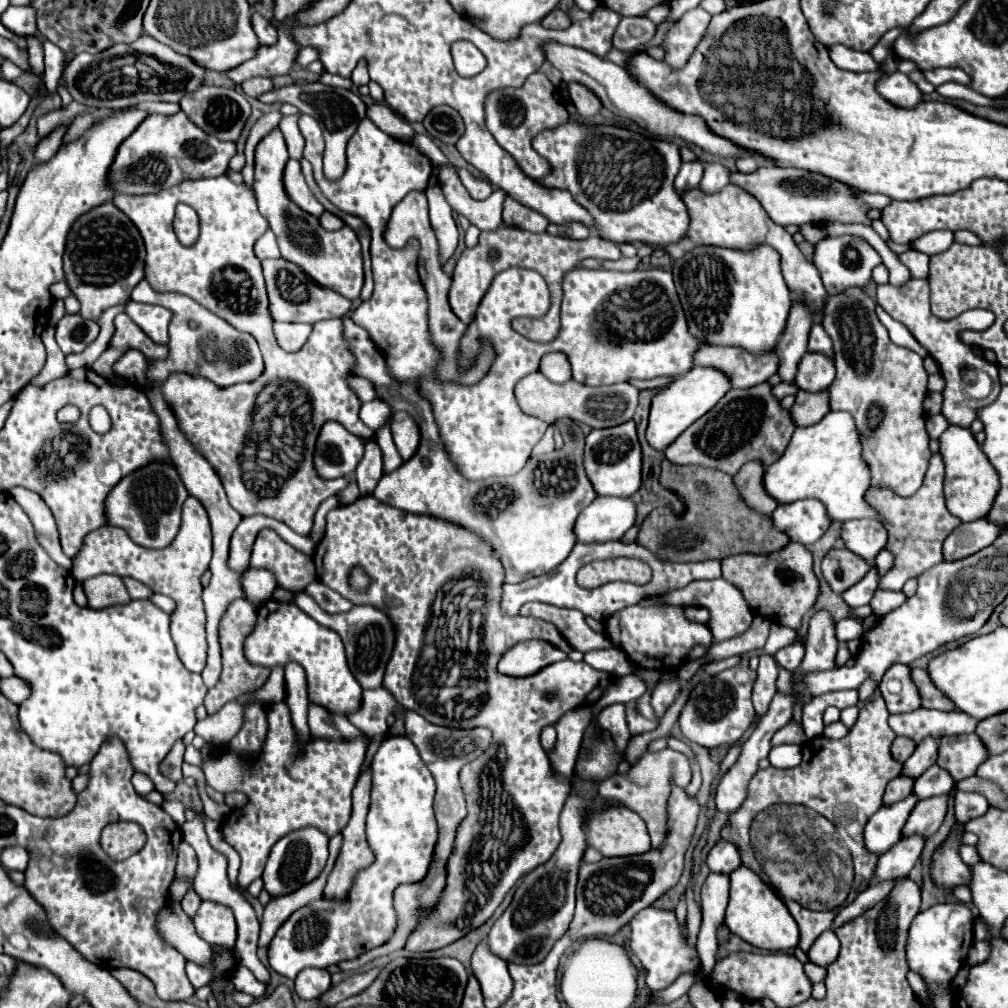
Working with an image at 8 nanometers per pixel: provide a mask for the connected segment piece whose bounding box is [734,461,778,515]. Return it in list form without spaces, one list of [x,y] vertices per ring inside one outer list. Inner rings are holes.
[[[760,461],[746,463],[734,475],[734,483],[740,489],[744,501],[760,513],[770,515],[778,507],[778,501],[774,501],[774,497],[770,497],[764,489],[764,465]]]

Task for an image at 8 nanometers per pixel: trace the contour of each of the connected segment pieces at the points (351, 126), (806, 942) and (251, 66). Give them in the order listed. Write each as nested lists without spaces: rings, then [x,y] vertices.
[[[308,83],[302,87],[300,85],[288,85],[288,87],[268,91],[268,93],[260,95],[258,101],[262,101],[262,103],[290,103],[290,105],[298,107],[300,113],[314,117],[320,123],[320,129],[322,129],[324,141],[326,141],[324,175],[328,179],[342,177],[342,173],[346,169],[346,143],[354,135],[356,125],[366,117],[366,105],[362,103],[362,99],[356,93],[352,93],[348,89],[328,87],[322,83]]]
[[[792,900],[784,901],[792,917],[796,919],[798,927],[800,927],[800,943],[798,947],[808,953],[808,949],[812,947],[812,943],[832,927],[832,921],[834,917],[840,913],[840,909],[834,909],[834,911],[810,911],[810,909],[804,909],[802,905],[793,903]]]
[[[278,27],[278,41],[270,47],[260,47],[258,55],[234,69],[228,71],[228,77],[240,85],[246,79],[252,77],[276,77],[276,75],[286,75],[296,59],[298,47],[290,39],[290,35],[284,31],[284,27]]]

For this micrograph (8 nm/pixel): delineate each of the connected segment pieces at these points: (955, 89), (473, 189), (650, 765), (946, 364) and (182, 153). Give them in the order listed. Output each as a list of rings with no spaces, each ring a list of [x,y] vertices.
[[[944,83],[936,87],[936,91],[946,99],[963,99],[978,106],[993,106],[996,101],[995,98],[983,96],[968,86],[958,85],[958,83]]]
[[[460,169],[460,171],[458,171],[458,175],[460,175],[460,181],[462,181],[462,185],[466,187],[466,191],[470,193],[470,197],[472,197],[472,199],[482,201],[482,199],[486,199],[486,197],[492,193],[492,185],[490,185],[488,181],[476,179],[470,171]]]
[[[664,749],[658,753],[644,753],[626,773],[614,773],[609,778],[602,781],[598,785],[598,795],[604,799],[618,799],[622,801],[622,805],[630,807],[632,811],[640,813],[650,839],[652,839],[652,847],[660,847],[666,841],[668,833],[668,797],[672,793],[672,787],[686,787],[690,783],[692,771],[690,771],[690,763],[688,759],[672,749]]]
[[[912,279],[904,287],[892,287],[888,283],[878,285],[876,301],[892,319],[906,325],[906,329],[914,335],[914,339],[922,347],[928,349],[930,357],[936,359],[940,373],[946,379],[946,389],[942,393],[944,395],[942,415],[952,425],[970,427],[972,421],[976,419],[978,409],[996,401],[996,397],[1000,393],[1000,381],[998,381],[998,367],[988,363],[984,357],[974,355],[974,351],[958,339],[958,331],[965,329],[984,331],[994,323],[995,315],[988,310],[972,309],[955,319],[940,321],[930,311],[930,287],[928,287],[926,279]]]
[[[182,111],[172,117],[148,115],[138,125],[138,129],[120,145],[118,155],[110,167],[110,185],[116,189],[116,193],[128,193],[128,195],[158,193],[162,189],[170,189],[174,185],[180,185],[186,179],[206,179],[206,177],[224,175],[228,161],[234,155],[236,155],[236,145],[232,141],[220,141],[220,139],[204,133]]]

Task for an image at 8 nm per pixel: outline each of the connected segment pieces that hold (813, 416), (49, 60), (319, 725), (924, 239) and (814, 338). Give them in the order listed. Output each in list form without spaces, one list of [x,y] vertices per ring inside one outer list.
[[[826,389],[818,391],[818,393],[798,391],[796,403],[790,411],[792,411],[792,417],[794,417],[798,427],[814,425],[816,421],[820,421],[830,411],[830,395]]]
[[[42,39],[42,49],[44,49],[44,65],[46,65],[44,83],[54,93],[56,85],[58,85],[58,79],[62,75],[62,69],[64,69],[64,51],[54,47],[46,39]]]
[[[316,703],[308,705],[308,725],[310,725],[312,735],[322,737],[322,739],[353,739],[363,735],[346,716],[329,712]]]
[[[932,231],[932,233],[922,235],[914,243],[910,243],[910,249],[922,251],[926,255],[936,255],[940,251],[946,251],[952,245],[952,241],[954,241],[954,237],[950,231]]]
[[[812,325],[812,331],[810,331],[808,345],[808,351],[812,353],[824,353],[824,355],[834,355],[832,351],[832,341],[828,337],[828,333],[822,329],[822,325]]]

